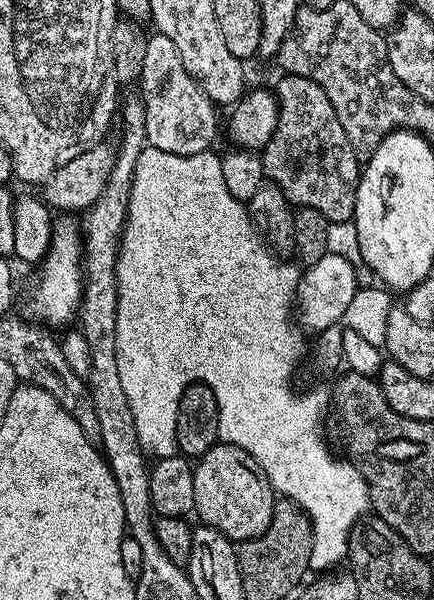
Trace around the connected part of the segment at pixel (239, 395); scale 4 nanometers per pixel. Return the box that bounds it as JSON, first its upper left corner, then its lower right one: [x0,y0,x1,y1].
[115,145,371,573]

